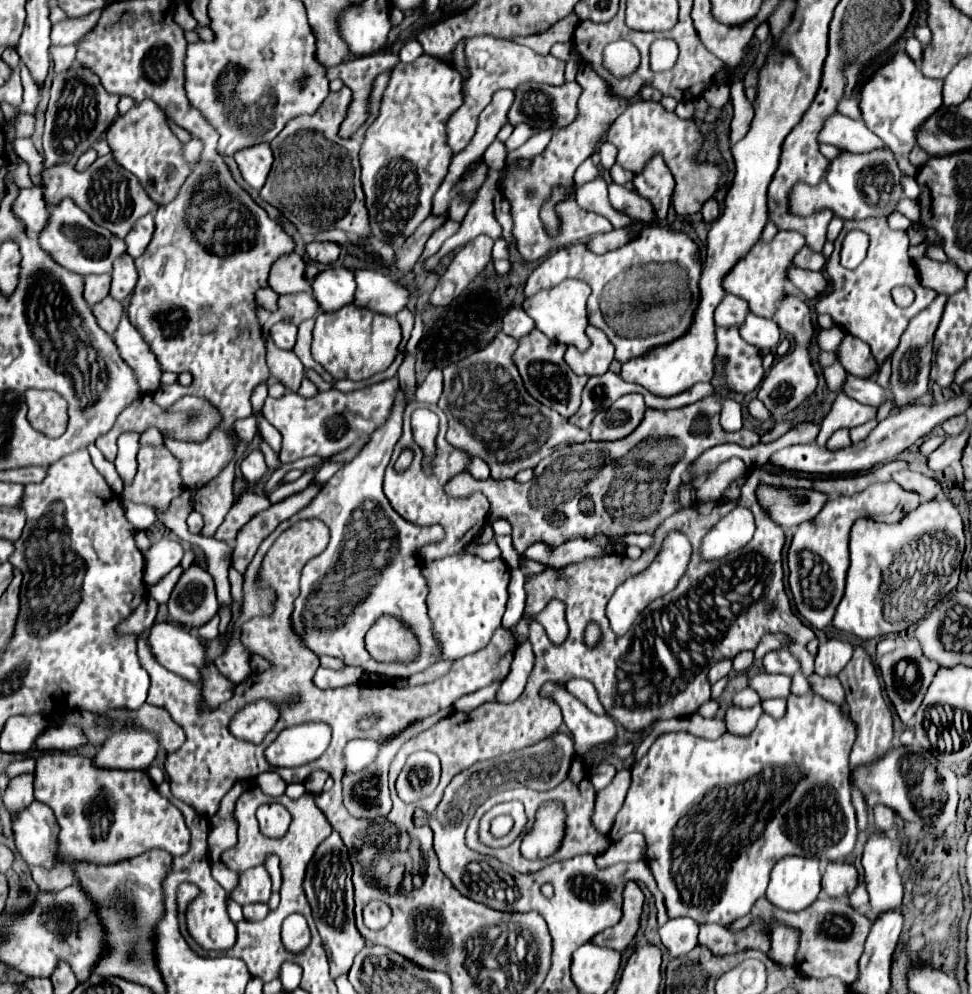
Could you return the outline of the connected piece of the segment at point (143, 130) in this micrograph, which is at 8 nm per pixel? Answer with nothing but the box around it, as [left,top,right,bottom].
[107,100,191,204]

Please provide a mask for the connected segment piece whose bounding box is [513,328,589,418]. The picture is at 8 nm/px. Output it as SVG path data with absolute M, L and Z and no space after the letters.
M533 328L533 332L529 332L529 336L523 336L521 340L517 340L517 350L513 354L513 362L519 368L519 374L523 378L527 392L541 404L545 404L545 406L557 410L561 416L569 418L577 412L577 408L581 404L581 390L587 384L589 376L573 374L573 370L563 360L565 348L567 348L565 344L549 340L545 334L541 334L537 328Z

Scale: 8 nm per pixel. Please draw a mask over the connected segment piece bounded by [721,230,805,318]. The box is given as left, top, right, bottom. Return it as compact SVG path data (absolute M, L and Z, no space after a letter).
M779 230L771 242L759 240L757 244L753 244L753 250L749 250L741 260L737 260L737 264L733 266L733 270L729 270L729 276L725 276L721 286L725 288L727 294L741 296L743 300L747 300L749 312L763 316L763 318L773 318L775 304L789 290L789 282L785 280L785 272L791 266L793 256L803 246L805 246L805 240L801 234Z

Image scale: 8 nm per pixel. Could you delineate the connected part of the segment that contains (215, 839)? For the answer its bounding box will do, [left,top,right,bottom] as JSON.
[207,780,247,860]

